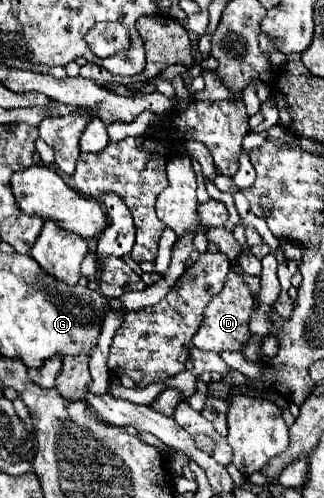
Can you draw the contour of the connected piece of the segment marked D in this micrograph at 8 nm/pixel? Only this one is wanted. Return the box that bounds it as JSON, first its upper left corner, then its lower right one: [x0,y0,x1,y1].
[193,273,253,351]

